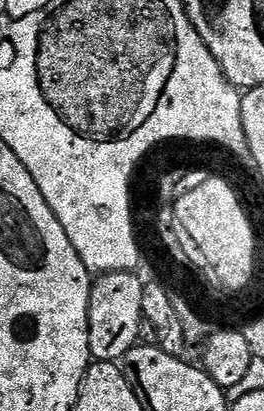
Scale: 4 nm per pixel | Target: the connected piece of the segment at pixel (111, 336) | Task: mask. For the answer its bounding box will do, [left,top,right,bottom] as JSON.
[89,271,145,361]

